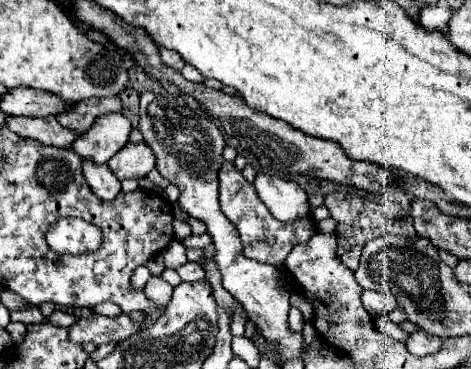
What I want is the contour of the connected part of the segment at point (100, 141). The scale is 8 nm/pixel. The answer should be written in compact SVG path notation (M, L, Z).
M122 112L104 114L92 124L92 130L76 138L70 148L82 158L92 158L98 164L104 164L124 148L130 130L130 120Z

